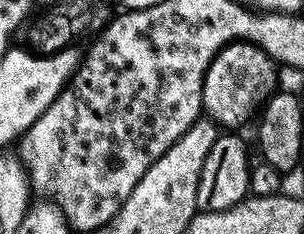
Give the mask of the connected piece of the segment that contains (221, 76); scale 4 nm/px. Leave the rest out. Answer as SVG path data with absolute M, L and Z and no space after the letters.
M240 40L224 46L209 64L203 81L203 109L206 117L220 127L227 126L223 128L235 128L231 126L239 126L251 117L252 121L276 89L275 69L277 66L273 59L253 42Z

